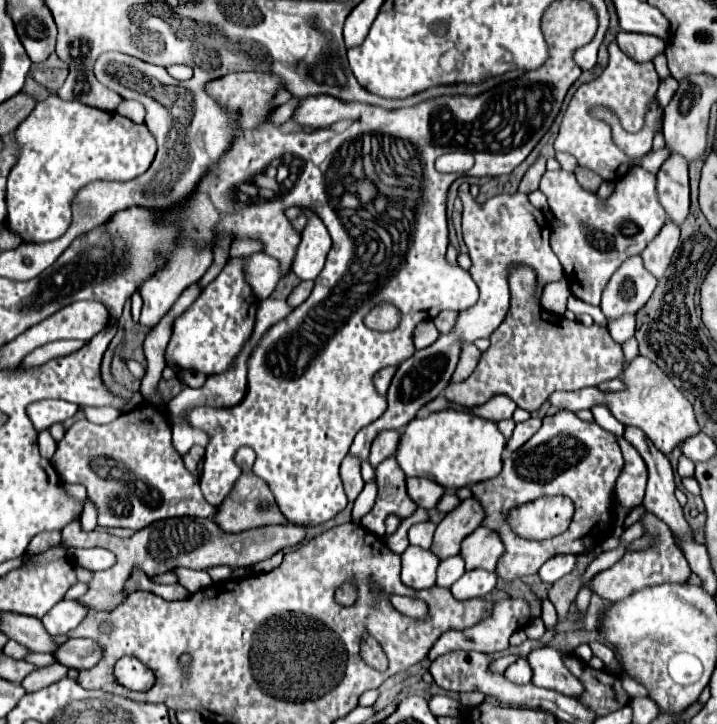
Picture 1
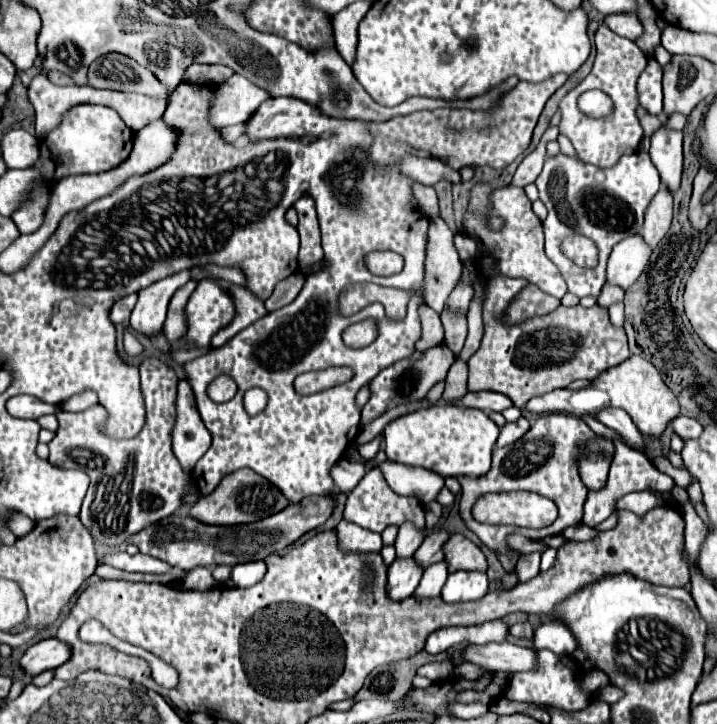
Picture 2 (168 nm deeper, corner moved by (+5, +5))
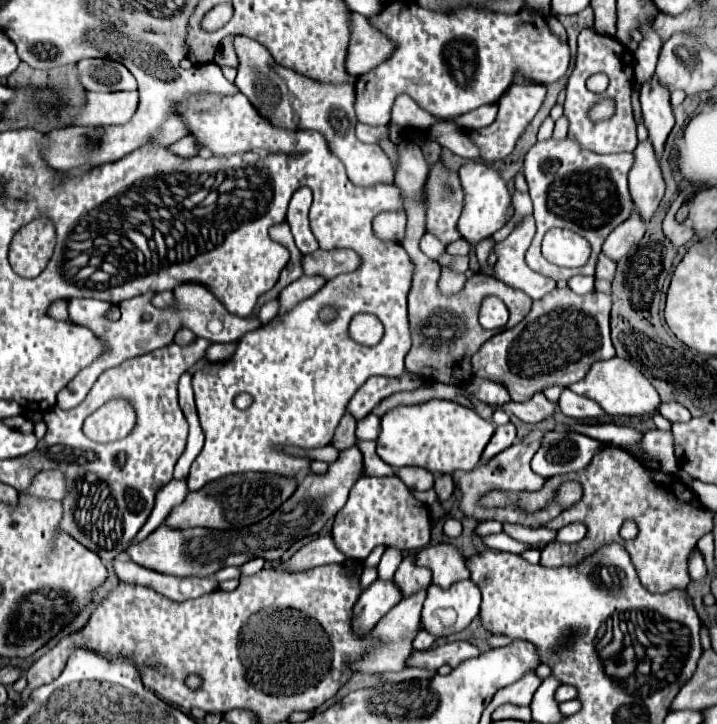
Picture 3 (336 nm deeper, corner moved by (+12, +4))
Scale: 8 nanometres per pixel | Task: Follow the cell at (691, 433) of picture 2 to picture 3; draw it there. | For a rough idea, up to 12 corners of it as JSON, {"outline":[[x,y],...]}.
{"outline":[[662,403],[658,411],[672,423],[690,421],[690,411],[676,403]]}

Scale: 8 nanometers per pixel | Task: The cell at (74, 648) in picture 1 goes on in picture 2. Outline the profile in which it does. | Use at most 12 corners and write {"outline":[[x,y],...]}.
{"outline":[[57,638],[29,646],[21,658],[27,676],[69,660],[71,648]]}

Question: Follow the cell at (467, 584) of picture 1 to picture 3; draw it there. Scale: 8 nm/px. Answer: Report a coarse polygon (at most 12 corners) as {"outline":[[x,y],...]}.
{"outline":[[466,579],[428,587],[422,629],[434,637],[464,631],[480,611]]}

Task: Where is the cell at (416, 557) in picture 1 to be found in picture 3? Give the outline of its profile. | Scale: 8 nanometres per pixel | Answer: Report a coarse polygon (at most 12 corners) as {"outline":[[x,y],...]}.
{"outline":[[376,579],[354,605],[358,633],[368,633],[402,599],[394,581]]}

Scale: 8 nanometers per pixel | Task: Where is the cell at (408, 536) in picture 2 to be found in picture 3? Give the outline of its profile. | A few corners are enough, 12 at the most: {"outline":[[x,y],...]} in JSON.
{"outline":[[388,547],[378,565],[378,579],[390,581],[402,553]]}

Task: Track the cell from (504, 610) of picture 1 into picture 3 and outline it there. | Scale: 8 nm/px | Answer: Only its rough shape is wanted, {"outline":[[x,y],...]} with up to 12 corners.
{"outline":[[418,631],[414,649],[424,651],[436,643],[436,637]]}

